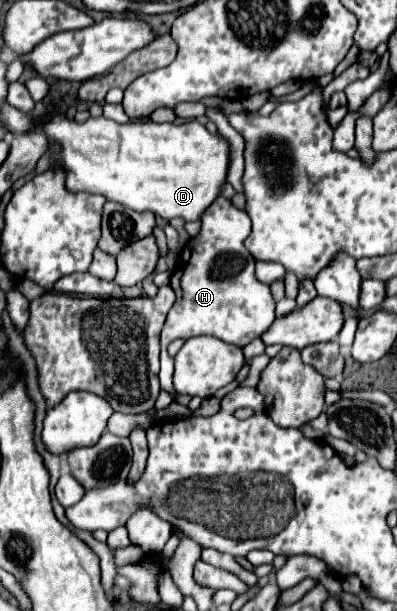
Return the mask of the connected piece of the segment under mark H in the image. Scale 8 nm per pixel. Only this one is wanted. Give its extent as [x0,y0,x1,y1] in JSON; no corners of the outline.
[160,197,276,399]

